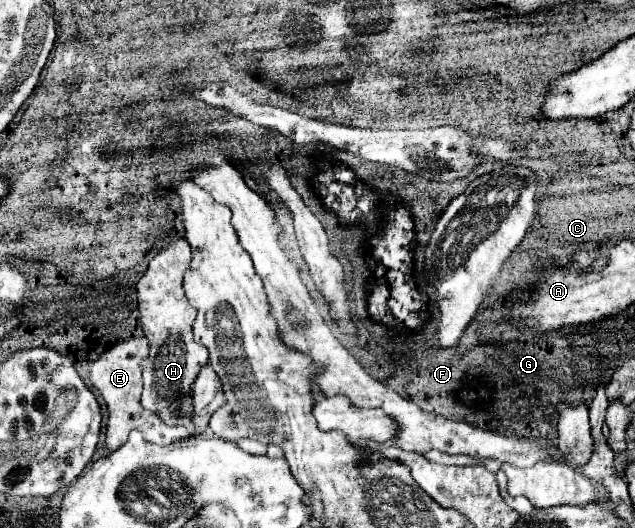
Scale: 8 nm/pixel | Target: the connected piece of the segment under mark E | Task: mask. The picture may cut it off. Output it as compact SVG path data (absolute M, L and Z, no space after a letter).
M130 338L116 342L108 346L96 362L92 362L90 382L92 386L102 394L106 406L108 406L108 436L106 436L106 448L108 452L118 450L122 444L126 444L128 434L132 430L140 430L144 434L146 442L152 444L170 444L176 440L182 440L188 436L186 428L174 428L166 426L154 412L148 412L140 406L140 384L142 384L142 368L140 362L146 358L148 344L146 338Z

